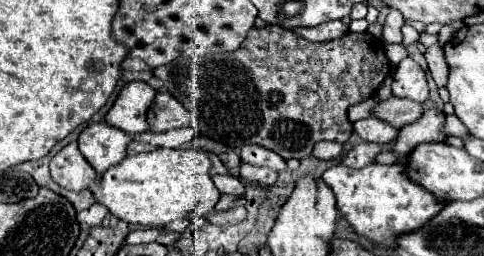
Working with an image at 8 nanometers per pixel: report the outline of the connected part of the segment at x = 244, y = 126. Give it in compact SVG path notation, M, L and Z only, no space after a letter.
M266 25L266 27L260 27L260 29L252 29L246 37L246 41L242 43L240 49L232 51L232 53L222 53L222 55L208 55L208 57L196 57L196 59L178 59L178 61L172 61L164 67L156 67L154 69L154 75L158 79L162 79L164 87L192 113L192 127L196 129L196 133L200 135L206 135L210 139L216 139L232 149L240 149L242 145L248 145L248 143L256 143L256 145L262 145L274 153L278 153L282 159L304 159L312 153L312 147L318 143L318 141L338 141L338 143L346 143L352 135L352 123L348 121L348 107L362 101L362 99L368 99L378 87L380 83L384 81L384 77L388 75L390 71L390 65L388 65L388 59L384 55L384 43L380 43L376 37L368 35L368 33L346 33L342 35L340 39L332 39L332 41L324 41L324 43L312 43L312 41L306 41L304 37L288 31L288 29L282 29L278 25Z

